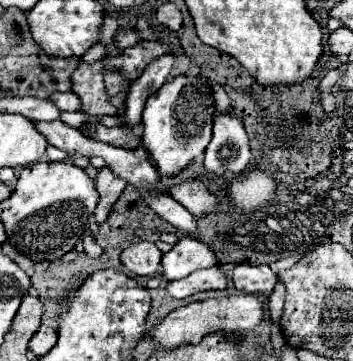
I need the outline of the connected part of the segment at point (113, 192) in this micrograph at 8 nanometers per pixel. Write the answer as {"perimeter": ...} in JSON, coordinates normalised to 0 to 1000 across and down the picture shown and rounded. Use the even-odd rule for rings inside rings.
{"perimeter":[[[306,463],[283,468],[283,479],[272,490],[272,524],[283,535],[283,557],[278,557],[272,584],[266,584],[266,601],[272,601],[278,623],[300,618],[300,607],[317,584],[317,568],[329,562],[329,551],[340,546],[351,518],[357,518],[357,507],[346,496],[334,496]]]}

